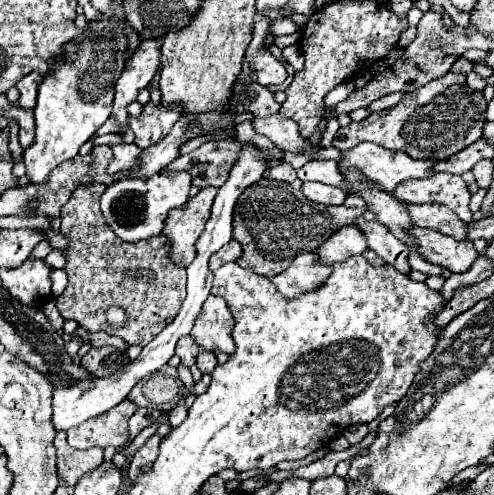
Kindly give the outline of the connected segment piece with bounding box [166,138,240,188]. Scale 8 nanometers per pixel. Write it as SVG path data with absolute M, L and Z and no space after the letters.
M220 140L206 142L200 148L192 150L186 156L176 158L168 164L166 170L186 170L192 176L192 184L198 188L206 186L222 186L228 178L232 164L236 162L240 150L238 140Z

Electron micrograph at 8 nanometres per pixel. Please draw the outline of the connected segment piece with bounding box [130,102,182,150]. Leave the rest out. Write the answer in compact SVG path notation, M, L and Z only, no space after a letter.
M148 102L138 118L130 118L130 128L136 134L134 144L142 150L152 144L158 144L172 130L172 124L176 124L180 116L180 108L166 110L162 106L154 106L152 102Z

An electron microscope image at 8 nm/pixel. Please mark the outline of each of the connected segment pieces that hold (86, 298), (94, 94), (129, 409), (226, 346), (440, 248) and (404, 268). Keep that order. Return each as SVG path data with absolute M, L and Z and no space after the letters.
M90 182L74 190L72 198L62 206L62 226L60 234L68 238L68 246L62 250L66 256L64 272L68 274L66 290L56 298L56 306L66 320L76 320L88 332L106 332L124 338L128 344L144 346L156 338L168 318L174 318L186 296L186 276L184 268L176 266L168 258L168 240L160 234L142 242L128 244L120 240L106 224L100 212L100 196L106 190L100 182Z
M104 14L100 20L88 22L86 32L82 40L74 40L72 44L80 42L82 50L64 62L54 62L54 74L44 78L38 88L38 104L34 108L36 116L36 138L34 142L24 150L24 164L26 164L26 176L30 184L44 184L50 178L50 172L64 160L74 158L80 150L80 146L106 122L106 118L112 114L112 100L114 100L114 84L120 78L124 70L124 50L126 50L126 36L122 30L122 24Z
M122 400L116 408L86 420L78 428L68 430L68 444L72 448L92 448L92 446L116 446L122 448L128 442L128 418L134 414L136 404Z
M208 296L196 324L192 328L192 340L204 350L232 354L236 350L232 340L232 310L218 296Z
M414 228L412 234L418 240L418 252L432 264L440 264L450 272L464 272L478 258L470 240L452 240L452 236L432 232L430 228Z
M358 218L354 220L354 224L366 234L368 238L368 246L388 264L392 264L398 272L404 272L404 274L410 274L410 264L408 264L408 248L396 240L388 228L384 228L382 224L378 224L376 220L364 220L364 218Z

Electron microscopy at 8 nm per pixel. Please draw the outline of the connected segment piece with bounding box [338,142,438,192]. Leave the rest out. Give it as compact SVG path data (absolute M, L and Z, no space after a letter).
M362 142L356 148L344 152L344 160L338 164L340 170L350 166L360 168L368 180L378 182L386 192L394 192L398 184L416 178L434 176L438 160L416 160L404 152L386 150L372 142Z

